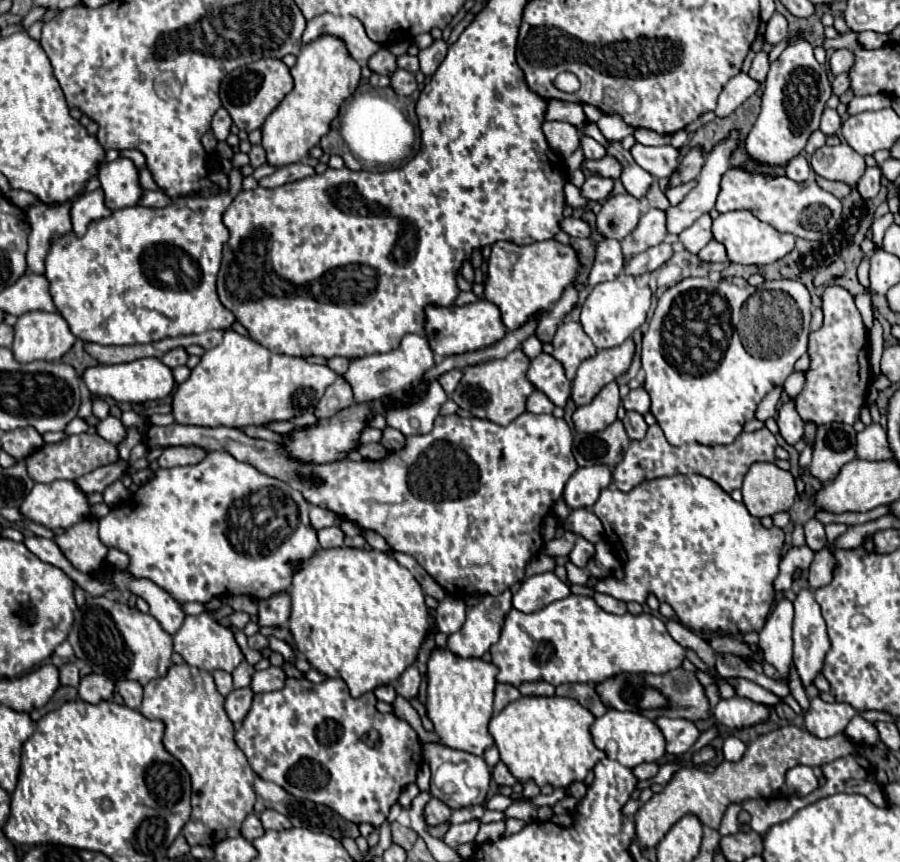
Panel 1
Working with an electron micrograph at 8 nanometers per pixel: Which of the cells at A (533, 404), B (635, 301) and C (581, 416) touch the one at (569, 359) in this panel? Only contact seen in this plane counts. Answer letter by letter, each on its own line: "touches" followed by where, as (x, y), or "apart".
A: apart
B: touches (587, 335)
C: apart

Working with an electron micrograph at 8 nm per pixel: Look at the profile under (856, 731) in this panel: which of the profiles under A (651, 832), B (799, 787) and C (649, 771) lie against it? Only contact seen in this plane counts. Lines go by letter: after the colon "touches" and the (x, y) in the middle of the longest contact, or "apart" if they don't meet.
A: touches (851, 739)
B: apart
C: apart

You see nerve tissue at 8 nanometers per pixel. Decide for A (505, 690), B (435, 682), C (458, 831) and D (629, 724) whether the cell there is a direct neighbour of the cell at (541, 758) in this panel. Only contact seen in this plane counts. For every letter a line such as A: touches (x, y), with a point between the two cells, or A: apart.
A: touches (507, 705)
B: touches (489, 730)
C: apart
D: touches (594, 740)

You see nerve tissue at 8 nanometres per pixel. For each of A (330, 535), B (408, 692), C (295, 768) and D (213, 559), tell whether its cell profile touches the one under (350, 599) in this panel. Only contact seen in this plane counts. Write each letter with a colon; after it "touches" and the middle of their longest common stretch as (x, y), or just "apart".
A: touches (330, 547)
B: touches (403, 671)
C: touches (347, 687)
D: touches (300, 567)

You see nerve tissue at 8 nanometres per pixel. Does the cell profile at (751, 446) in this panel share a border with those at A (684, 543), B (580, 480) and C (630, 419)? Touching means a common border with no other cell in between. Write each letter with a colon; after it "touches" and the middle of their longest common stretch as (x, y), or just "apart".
A: touches (674, 475)
B: touches (611, 476)
C: touches (642, 437)

